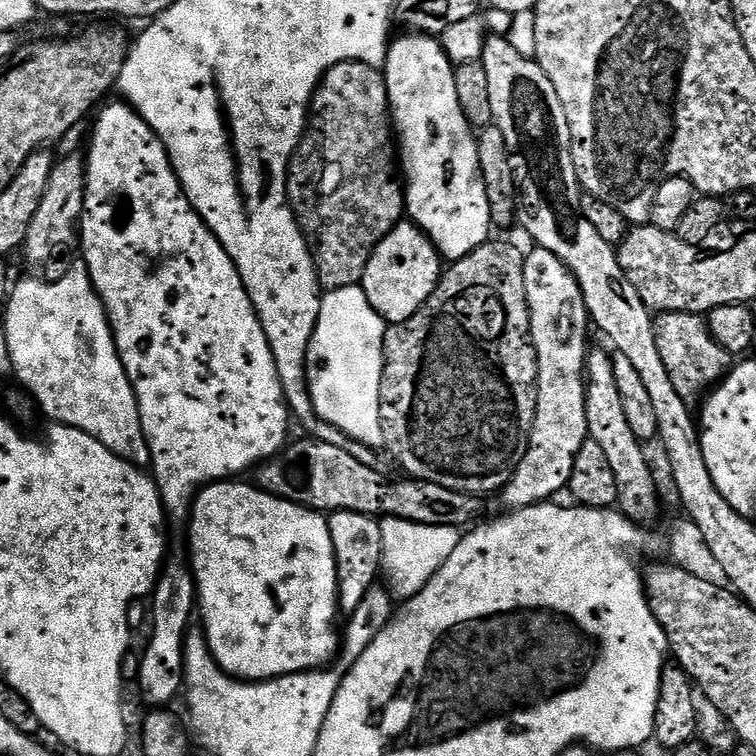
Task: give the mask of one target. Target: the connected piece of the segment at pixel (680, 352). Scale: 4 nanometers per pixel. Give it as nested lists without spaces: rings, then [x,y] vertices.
[[[662,312],[653,319],[652,325],[654,342],[658,342],[658,354],[666,365],[666,374],[670,374],[670,382],[674,382],[674,390],[678,390],[678,394],[682,394],[684,400],[699,401],[732,371],[733,353],[724,349],[712,337],[707,319],[701,313]]]

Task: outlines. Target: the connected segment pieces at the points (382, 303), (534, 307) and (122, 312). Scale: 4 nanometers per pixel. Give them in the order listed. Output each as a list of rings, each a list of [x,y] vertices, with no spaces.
[[[405,218],[378,242],[364,271],[362,287],[370,306],[389,325],[406,322],[434,294],[442,275],[442,257],[429,236]]]
[[[533,247],[524,258],[526,302],[530,310],[532,345],[538,358],[536,417],[524,461],[502,490],[505,509],[529,508],[551,501],[567,489],[574,458],[588,439],[584,360],[590,351],[590,317],[582,290],[572,273],[550,250]]]
[[[119,102],[120,104],[108,104],[105,103],[103,107],[95,113],[96,125],[92,128],[92,141],[88,144],[88,152],[86,151],[86,163],[88,165],[88,173],[86,174],[86,194],[84,195],[84,215],[82,217],[82,232],[84,228],[84,257],[82,257],[82,263],[88,270],[88,276],[92,279],[92,285],[94,290],[100,295],[100,301],[104,304],[104,313],[108,316],[108,325],[112,328],[112,337],[116,343],[116,349],[120,355],[120,360],[124,363],[124,369],[126,374],[130,378],[132,388],[136,392],[136,401],[138,402],[138,414],[140,415],[140,421],[142,422],[142,430],[144,431],[144,437],[148,443],[148,449],[152,455],[152,462],[150,465],[150,475],[155,480],[158,490],[160,491],[160,497],[164,503],[164,510],[169,521],[172,520],[184,520],[189,519],[192,511],[193,504],[196,503],[196,494],[201,488],[214,484],[217,482],[227,481],[229,478],[236,478],[239,472],[255,469],[256,465],[263,464],[266,460],[271,460],[272,457],[277,456],[279,452],[283,452],[286,445],[289,443],[290,437],[288,437],[288,420],[290,424],[290,413],[288,410],[288,404],[284,400],[284,391],[282,390],[282,382],[280,381],[280,375],[276,369],[276,363],[274,362],[274,354],[270,350],[270,342],[266,338],[266,330],[262,330],[262,322],[258,318],[256,308],[250,302],[250,294],[246,290],[246,286],[242,282],[242,278],[238,274],[238,270],[234,266],[234,262],[230,258],[230,254],[226,254],[226,250],[222,246],[222,242],[218,242],[218,238],[208,227],[204,225],[204,220],[196,211],[194,206],[190,206],[190,202],[186,198],[186,194],[182,190],[182,186],[178,182],[176,177],[176,171],[172,169],[172,163],[170,158],[166,154],[166,146],[162,146],[162,142],[158,138],[158,134],[154,134],[152,127],[147,124],[146,121],[137,114],[137,112],[129,106],[127,102]]]

